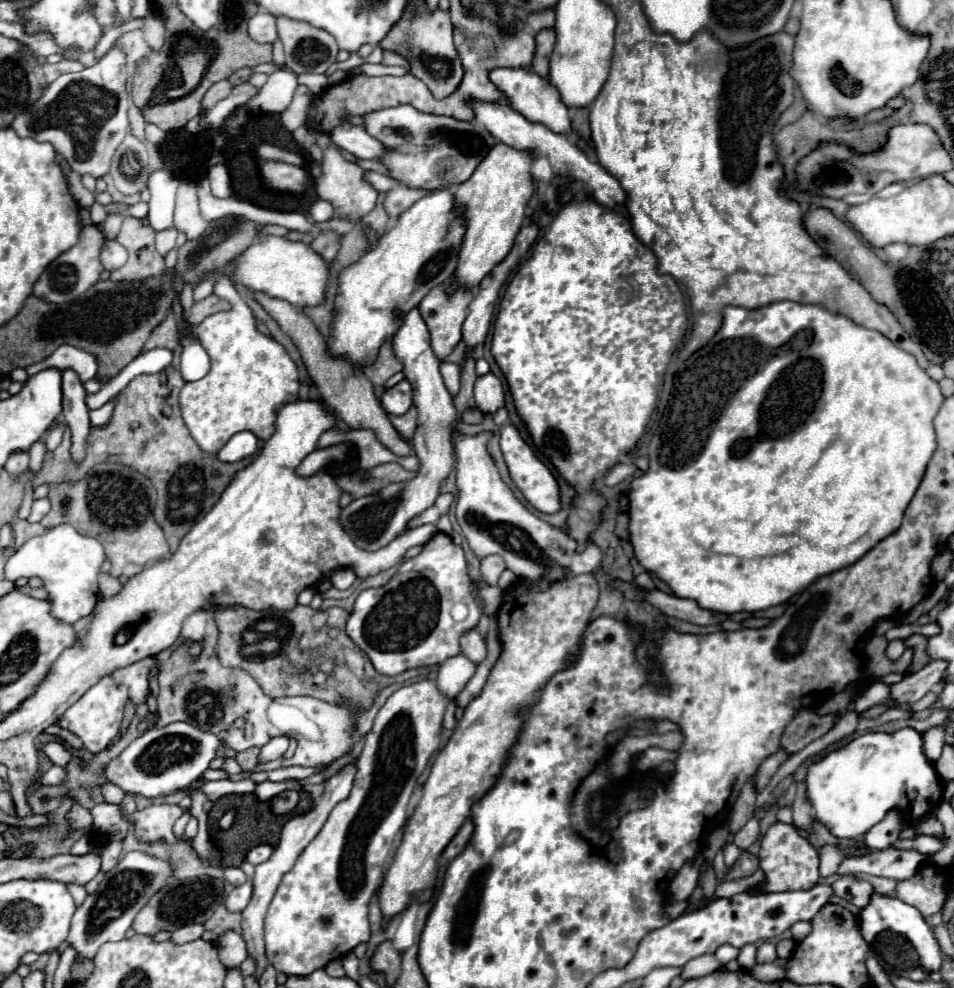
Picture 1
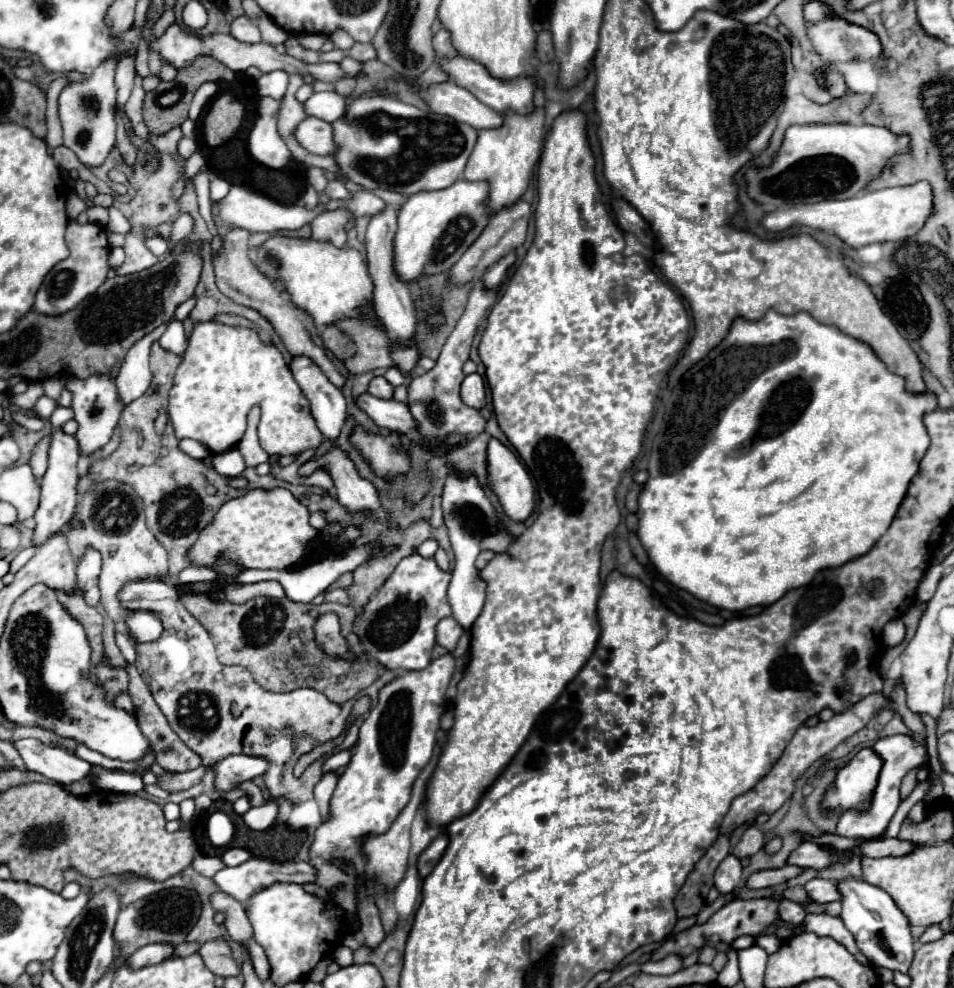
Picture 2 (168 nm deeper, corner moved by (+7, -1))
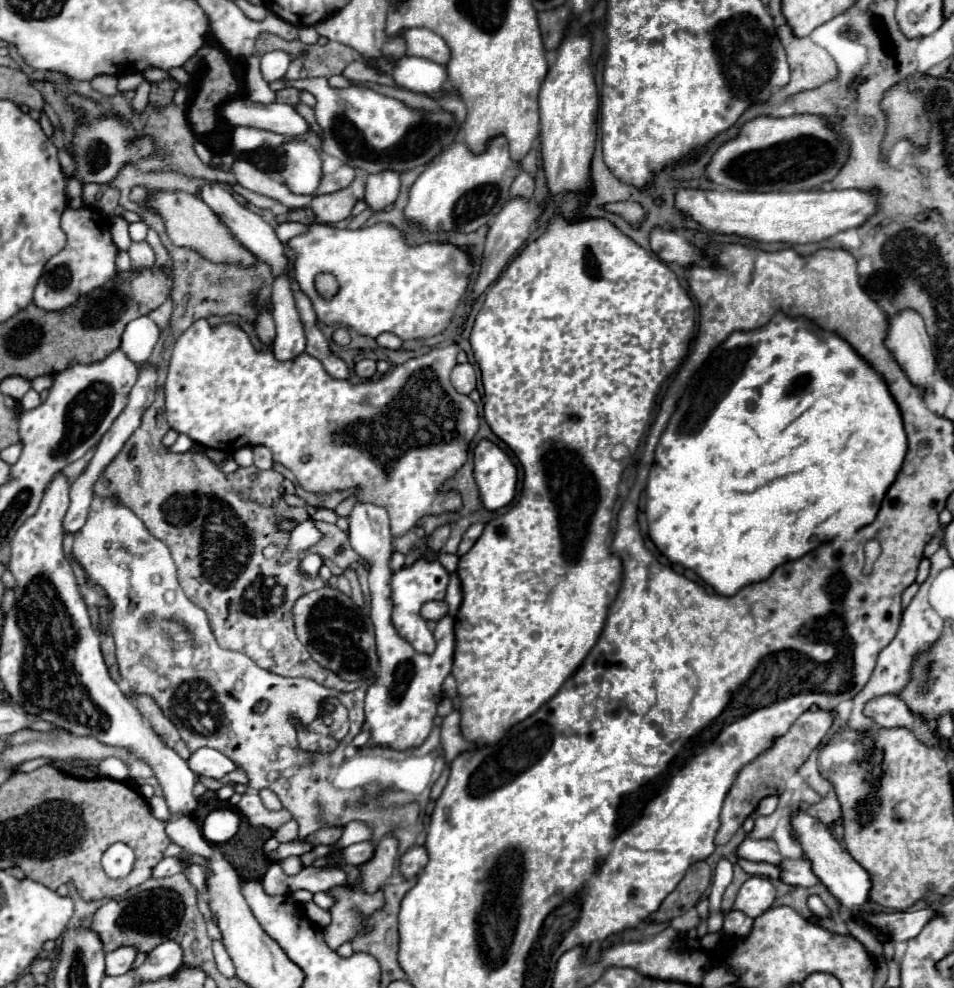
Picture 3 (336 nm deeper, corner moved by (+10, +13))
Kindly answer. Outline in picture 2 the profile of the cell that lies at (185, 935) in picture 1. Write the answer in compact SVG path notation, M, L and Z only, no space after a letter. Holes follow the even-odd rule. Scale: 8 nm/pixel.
M164 942L148 944L148 946L142 946L140 950L136 950L132 956L128 956L124 964L128 966L128 970L138 970L138 968L144 968L150 964L160 964L172 952L174 952L172 944L164 944Z

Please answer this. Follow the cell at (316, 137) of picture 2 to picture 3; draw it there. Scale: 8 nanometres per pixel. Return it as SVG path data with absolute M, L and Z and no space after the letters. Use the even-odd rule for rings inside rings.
M233 98L221 106L221 116L231 126L253 126L285 136L305 138L311 134L309 122L293 104L259 104L243 98Z

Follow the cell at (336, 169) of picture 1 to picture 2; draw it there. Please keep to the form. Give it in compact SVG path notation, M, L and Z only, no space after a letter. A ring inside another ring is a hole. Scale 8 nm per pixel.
M332 180L328 182L328 188L326 188L326 194L328 198L336 198L336 200L344 200L344 198L350 198L350 190L340 182L340 180Z

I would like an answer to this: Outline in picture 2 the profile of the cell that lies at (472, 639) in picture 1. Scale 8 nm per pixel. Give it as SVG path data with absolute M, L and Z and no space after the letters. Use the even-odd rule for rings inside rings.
M442 618L438 624L436 624L436 642L440 646L444 646L448 652L454 652L456 648L456 642L458 638L462 636L462 628L460 624L456 624L454 618Z

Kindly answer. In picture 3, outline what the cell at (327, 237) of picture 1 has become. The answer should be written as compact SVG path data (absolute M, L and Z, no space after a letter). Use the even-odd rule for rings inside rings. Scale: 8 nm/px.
M357 176L355 182L343 190L337 190L333 194L313 196L311 210L315 214L315 220L321 224L335 224L349 218L353 204L361 200L363 194L365 194L365 182Z

